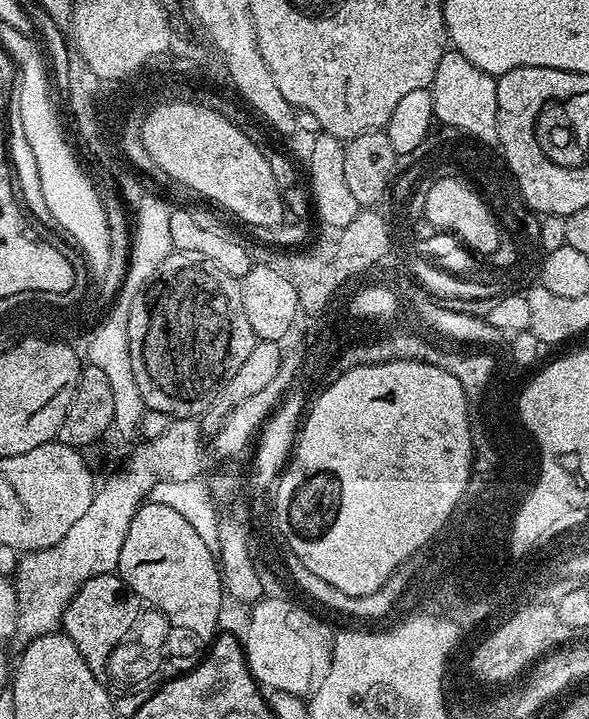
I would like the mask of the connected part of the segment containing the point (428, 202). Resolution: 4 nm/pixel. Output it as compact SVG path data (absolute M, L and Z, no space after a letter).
M455 176L442 177L440 181L434 182L423 198L425 200L423 219L436 227L433 229L455 236L465 248L480 256L484 255L484 258L491 257L493 252L499 250L502 228L497 215L490 207L489 201L467 179Z

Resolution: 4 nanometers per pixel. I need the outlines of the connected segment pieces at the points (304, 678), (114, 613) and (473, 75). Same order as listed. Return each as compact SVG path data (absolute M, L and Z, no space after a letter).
M263 597L251 610L242 647L253 679L261 687L286 693L296 690L298 696L310 698L322 686L332 665L335 631L286 598Z
M111 574L89 578L65 606L62 631L70 638L70 642L74 642L74 646L78 646L78 654L82 654L86 666L90 666L92 671L102 671L104 656L107 656L109 648L131 624L135 611L133 597L119 575Z
M449 50L442 54L438 70L432 79L432 115L439 123L458 124L484 140L498 136L498 94L496 93L497 77L483 72L470 58L462 53Z

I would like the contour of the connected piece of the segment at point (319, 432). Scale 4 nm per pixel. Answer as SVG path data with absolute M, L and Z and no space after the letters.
M390 360L377 364L362 364L348 371L341 371L337 380L321 394L311 401L306 415L302 421L302 427L298 432L298 439L294 445L294 451L275 485L276 503L274 509L278 528L288 542L288 552L297 556L302 565L306 566L313 574L323 582L330 583L342 594L350 596L372 595L380 590L388 581L393 579L394 573L401 566L407 565L407 560L419 550L423 544L428 544L436 536L436 531L444 523L451 521L453 510L461 507L465 499L468 484L473 477L473 447L472 447L472 423L470 409L466 394L462 385L453 374L440 370L438 366L428 365L418 360Z

